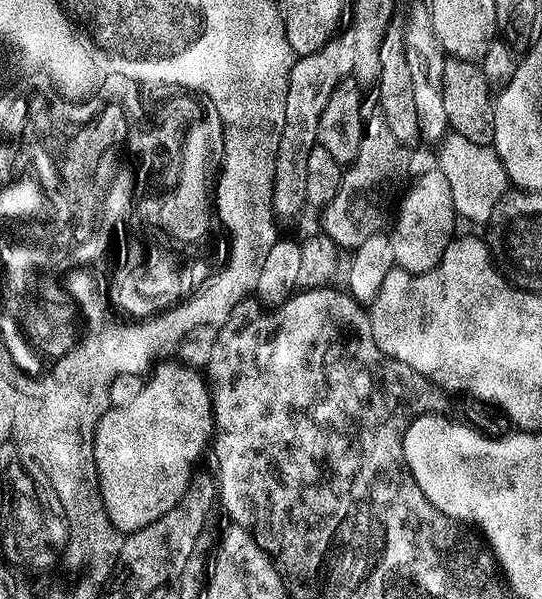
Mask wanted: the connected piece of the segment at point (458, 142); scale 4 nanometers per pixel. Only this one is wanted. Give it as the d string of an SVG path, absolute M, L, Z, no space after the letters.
M454 133L444 134L441 142L443 144L439 147L437 167L449 181L456 216L460 220L468 219L471 223L486 224L497 201L509 187L503 162L499 159L494 146L477 145L477 141L469 141L466 137Z

